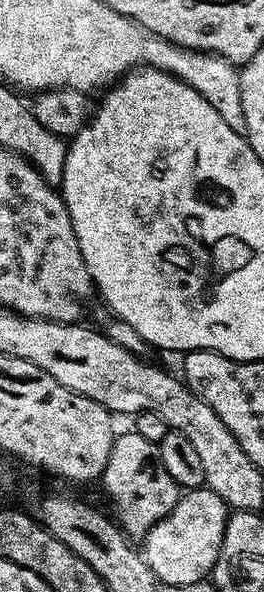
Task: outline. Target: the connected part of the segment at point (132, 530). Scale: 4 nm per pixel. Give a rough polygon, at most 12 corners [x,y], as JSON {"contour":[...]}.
{"contour":[[115,438],[100,486],[113,518],[145,537],[174,508],[178,483],[158,444]]}

